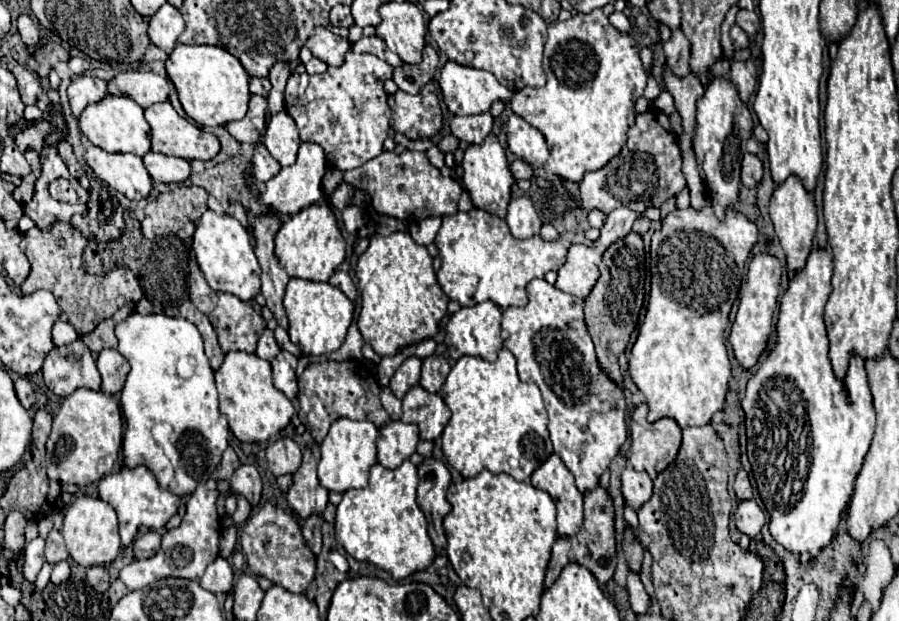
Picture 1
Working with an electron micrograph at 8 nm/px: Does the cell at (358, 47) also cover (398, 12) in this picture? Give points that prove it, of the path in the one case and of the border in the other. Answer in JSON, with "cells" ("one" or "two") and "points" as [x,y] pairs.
{"cells":"two","points":[[376,36],[385,41],[389,52],[394,52],[397,56],[400,56],[404,63]]}

